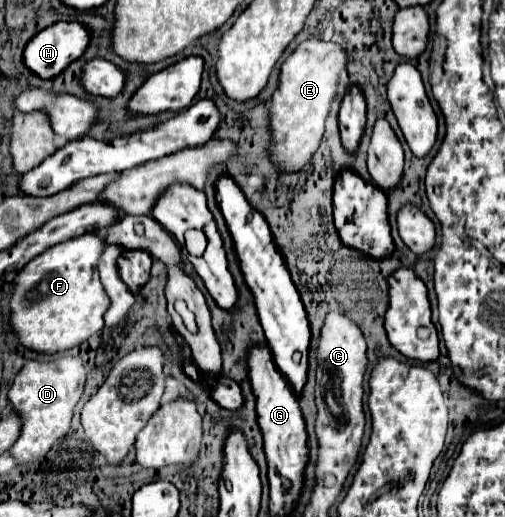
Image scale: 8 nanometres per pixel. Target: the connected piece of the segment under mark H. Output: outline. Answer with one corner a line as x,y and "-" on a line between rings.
56,22
38,32
24,48
24,66
38,78
58,76
88,46
90,32
78,22

